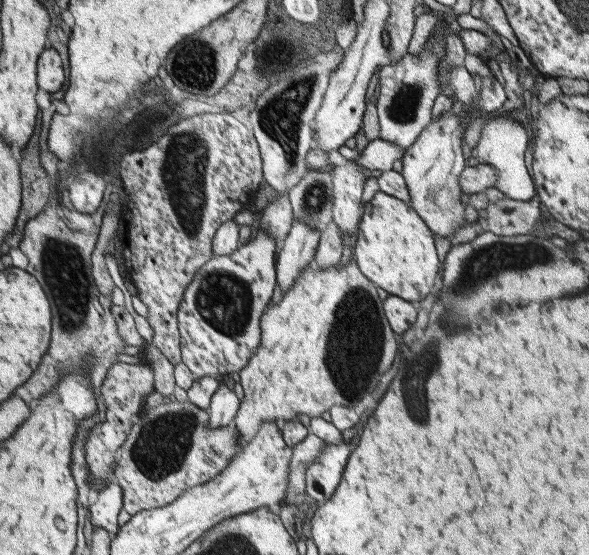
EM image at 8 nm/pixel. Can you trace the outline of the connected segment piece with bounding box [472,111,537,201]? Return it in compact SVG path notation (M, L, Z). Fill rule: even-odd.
M509 111L508 115L500 115L488 119L488 123L486 123L484 129L482 129L482 136L477 145L472 149L472 152L479 164L486 162L496 168L498 182L494 187L502 191L508 198L529 201L537 196L537 188L534 188L535 182L532 182L533 176L530 176L530 172L528 172L528 168L526 168L526 162L524 162L524 158L526 158L526 150L528 150L528 134L526 134L526 130L524 130L524 125L521 122L516 122L511 117L511 111Z

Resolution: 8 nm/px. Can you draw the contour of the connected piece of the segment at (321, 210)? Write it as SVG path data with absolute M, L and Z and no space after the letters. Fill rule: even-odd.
M308 170L289 192L293 218L322 233L333 222L333 198L330 172Z

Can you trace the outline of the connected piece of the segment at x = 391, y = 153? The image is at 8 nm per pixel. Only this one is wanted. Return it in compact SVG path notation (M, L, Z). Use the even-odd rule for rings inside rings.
M378 138L368 143L355 163L368 170L384 172L392 170L395 160L403 160L404 153L401 146Z

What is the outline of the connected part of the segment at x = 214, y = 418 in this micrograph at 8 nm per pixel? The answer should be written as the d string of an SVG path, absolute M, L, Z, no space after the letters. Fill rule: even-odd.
M220 381L218 390L212 395L210 407L207 409L210 425L213 428L220 428L234 422L240 403L236 393Z

